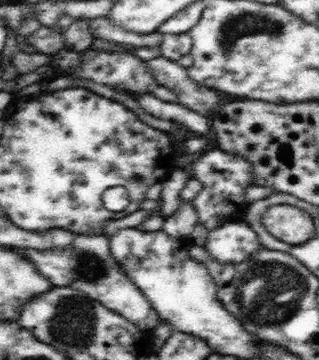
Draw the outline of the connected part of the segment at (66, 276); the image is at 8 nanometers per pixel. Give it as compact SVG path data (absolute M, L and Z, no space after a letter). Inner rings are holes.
M77 236L75 248L71 248L71 252L47 252L47 256L43 256L43 252L27 252L27 250L19 250L19 252L29 256L39 268L39 272L43 272L43 276L49 278L51 284L83 288L87 296L93 296L91 299L99 300L107 308L118 312L143 332L151 332L157 324L166 323L153 309L139 287L135 286L134 282L131 284L131 280L127 280L127 275L119 272L119 268L115 268L115 260L107 256L105 236L95 236L95 238Z

